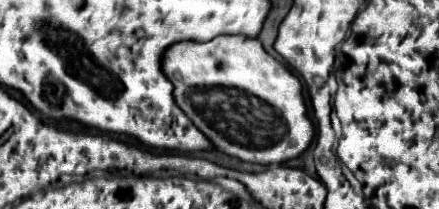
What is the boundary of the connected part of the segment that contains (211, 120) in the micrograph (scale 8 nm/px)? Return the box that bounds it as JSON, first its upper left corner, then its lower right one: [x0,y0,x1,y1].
[164,35,314,163]

